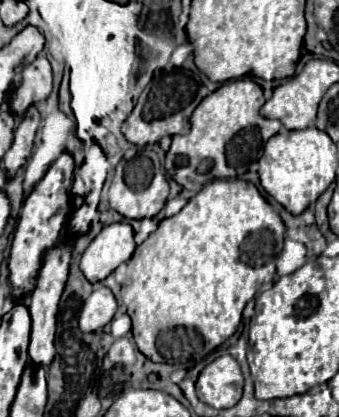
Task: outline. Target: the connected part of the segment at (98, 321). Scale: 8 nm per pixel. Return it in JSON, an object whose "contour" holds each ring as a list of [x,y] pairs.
{"contour":[[[108,287],[94,291],[81,306],[78,328],[82,333],[94,333],[102,329],[116,313],[116,299]]]}

